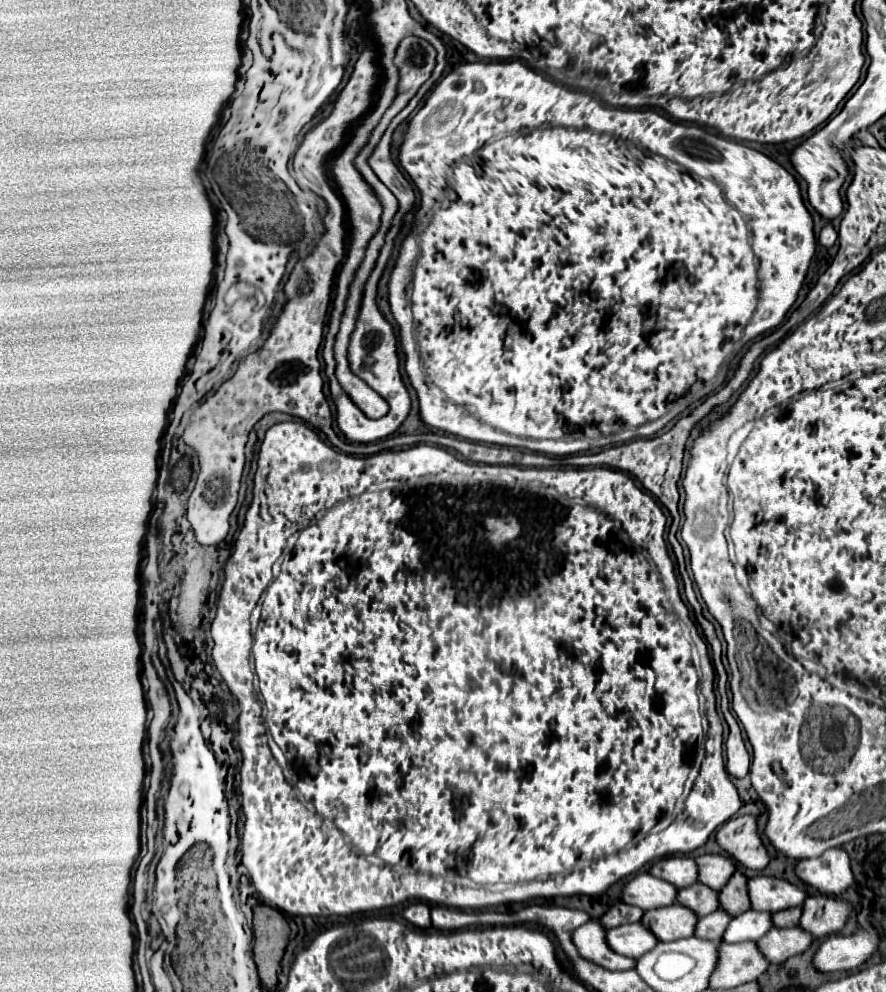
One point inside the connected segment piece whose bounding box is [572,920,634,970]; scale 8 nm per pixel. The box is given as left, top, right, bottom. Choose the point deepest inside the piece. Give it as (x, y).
(590, 940)

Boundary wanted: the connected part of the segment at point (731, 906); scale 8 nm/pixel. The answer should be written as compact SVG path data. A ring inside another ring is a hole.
M734 872L728 884L718 892L718 902L720 910L724 910L730 916L738 916L746 910L750 910L750 900L748 900L748 890L746 890L746 876L740 872Z

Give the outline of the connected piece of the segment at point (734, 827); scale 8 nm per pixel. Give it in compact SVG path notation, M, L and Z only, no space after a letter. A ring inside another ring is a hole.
M734 816L730 822L724 822L716 834L716 842L744 868L764 870L770 862L770 856L756 832L754 816Z

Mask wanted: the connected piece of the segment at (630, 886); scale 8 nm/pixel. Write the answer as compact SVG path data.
M648 872L638 874L632 878L620 894L620 900L630 906L638 906L642 910L650 908L660 908L660 906L670 906L676 902L676 888L660 878L650 876Z

